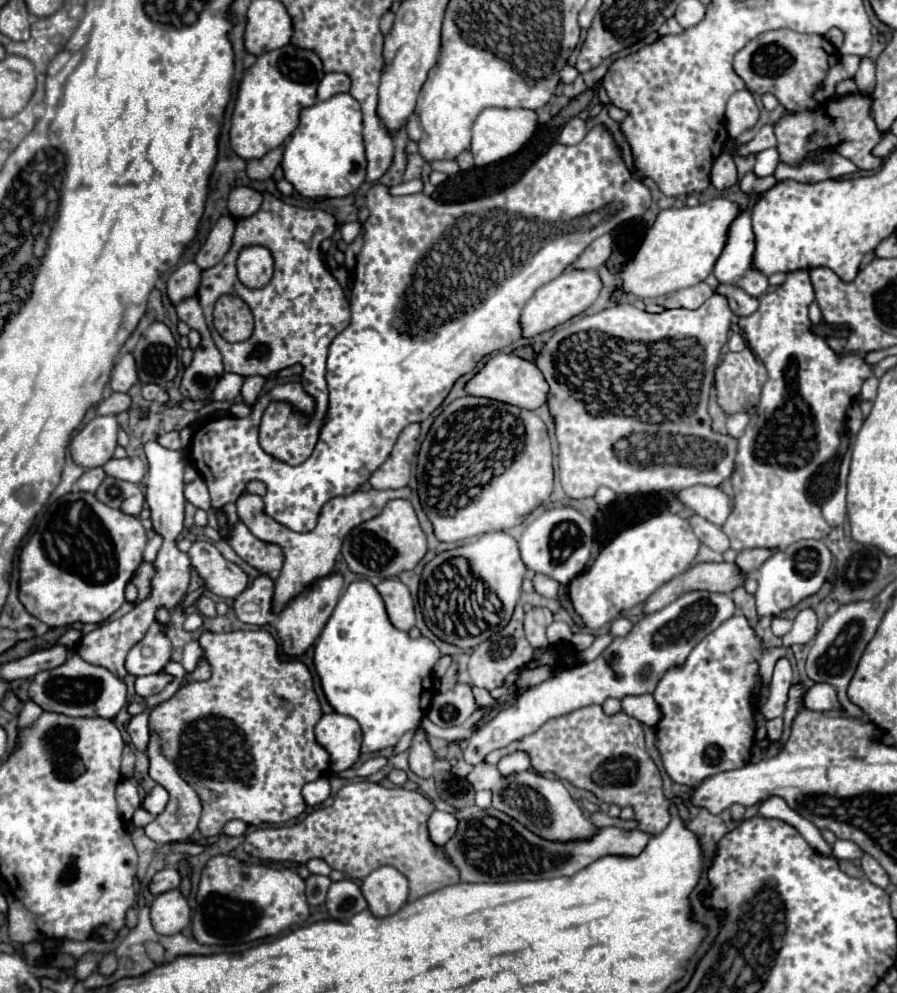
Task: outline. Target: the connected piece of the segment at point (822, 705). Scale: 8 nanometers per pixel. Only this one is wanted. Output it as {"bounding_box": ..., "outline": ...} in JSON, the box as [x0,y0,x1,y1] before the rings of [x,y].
{"bounding_box":[804,684,840,712],"outline":[[[814,684],[808,690],[804,704],[806,704],[806,708],[818,710],[818,712],[828,712],[828,710],[838,710],[840,708],[836,690],[830,684]]]}

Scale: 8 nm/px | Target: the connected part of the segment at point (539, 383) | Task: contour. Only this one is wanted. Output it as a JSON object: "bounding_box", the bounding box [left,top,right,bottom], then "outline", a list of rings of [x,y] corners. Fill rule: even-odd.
{"bounding_box":[464,352,548,410],"outline":[[[504,352],[492,354],[484,364],[484,368],[466,382],[464,390],[468,396],[482,396],[482,398],[506,402],[518,408],[526,408],[526,410],[536,410],[548,400],[548,384],[542,378],[542,372],[528,360],[518,358],[514,354],[504,354]]]}

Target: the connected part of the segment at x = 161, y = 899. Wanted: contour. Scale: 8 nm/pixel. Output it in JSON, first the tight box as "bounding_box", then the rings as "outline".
{"bounding_box":[150,890,190,934],"outline":[[[168,890],[154,898],[150,918],[158,934],[178,934],[190,924],[190,906],[180,890]]]}

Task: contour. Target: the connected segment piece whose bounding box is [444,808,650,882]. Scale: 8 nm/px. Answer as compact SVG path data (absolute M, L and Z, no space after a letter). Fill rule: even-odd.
M494 808L480 810L470 818L458 822L456 834L446 842L444 850L458 868L462 882L512 882L512 880L544 880L558 876L572 876L590 862L606 856L636 856L644 850L648 834L640 830L598 828L598 832L582 842L550 842L526 830L518 820Z

